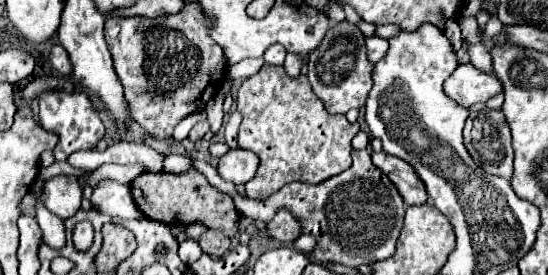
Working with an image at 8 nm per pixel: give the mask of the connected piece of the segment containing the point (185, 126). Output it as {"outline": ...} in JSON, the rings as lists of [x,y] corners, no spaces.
{"outline":[[[198,110],[183,119],[174,129],[173,138],[176,141],[182,141],[188,137],[189,131],[200,121],[207,119],[207,113],[204,110]]]}

